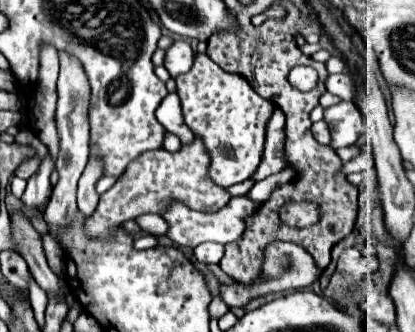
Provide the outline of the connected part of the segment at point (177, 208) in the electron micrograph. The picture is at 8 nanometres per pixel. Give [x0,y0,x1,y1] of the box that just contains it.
[164,196,260,248]

